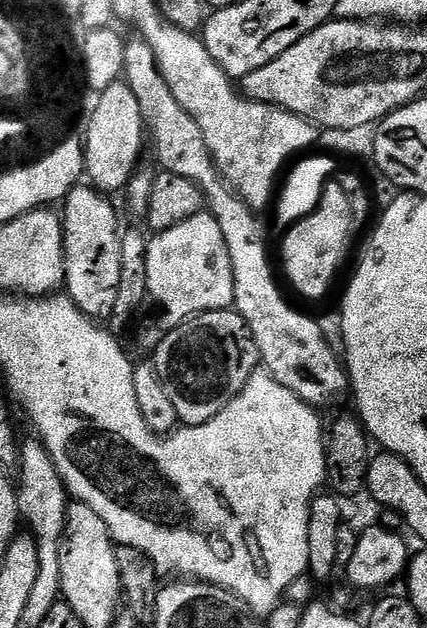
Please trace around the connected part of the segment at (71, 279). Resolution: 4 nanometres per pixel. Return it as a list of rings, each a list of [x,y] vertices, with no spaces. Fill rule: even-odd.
[[[92,186],[70,190],[63,201],[65,233],[64,291],[83,315],[94,322],[105,322],[115,310],[115,294],[119,294],[119,262],[122,229],[117,229],[117,212],[108,195]]]

